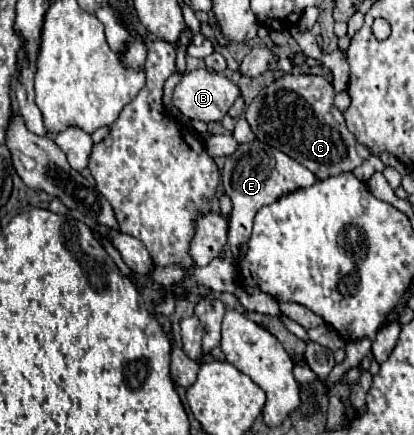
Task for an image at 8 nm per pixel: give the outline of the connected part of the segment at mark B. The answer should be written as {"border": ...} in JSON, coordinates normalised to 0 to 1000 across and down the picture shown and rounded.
{"border":[[[481,156],[452,166],[423,198],[418,239],[461,276],[529,280],[577,216],[572,193],[539,170]]]}

